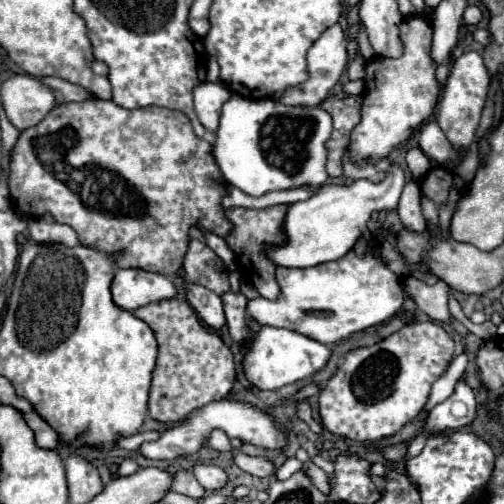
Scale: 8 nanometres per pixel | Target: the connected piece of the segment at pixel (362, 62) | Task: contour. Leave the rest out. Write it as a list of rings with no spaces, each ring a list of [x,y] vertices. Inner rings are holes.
[[[358,55],[356,61],[348,65],[348,79],[350,79],[350,81],[364,79],[364,67],[366,67],[366,59],[364,59],[362,55]]]

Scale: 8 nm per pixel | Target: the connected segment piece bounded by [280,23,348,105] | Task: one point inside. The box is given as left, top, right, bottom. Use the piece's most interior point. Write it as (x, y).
(327, 58)

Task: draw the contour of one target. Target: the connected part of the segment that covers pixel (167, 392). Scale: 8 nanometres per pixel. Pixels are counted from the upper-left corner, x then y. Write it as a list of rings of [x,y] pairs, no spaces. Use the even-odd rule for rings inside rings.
[[[166,299],[150,303],[134,311],[134,315],[146,321],[158,339],[158,361],[152,373],[152,389],[148,411],[150,417],[160,423],[178,423],[192,411],[204,407],[210,401],[224,399],[236,379],[234,355],[222,341],[220,333],[208,329],[198,319],[196,311],[186,299]]]

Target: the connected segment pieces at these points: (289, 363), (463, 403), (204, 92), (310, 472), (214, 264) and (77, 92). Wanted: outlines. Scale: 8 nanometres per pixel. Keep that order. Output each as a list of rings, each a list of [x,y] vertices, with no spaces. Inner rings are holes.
[[[260,327],[260,331],[254,333],[254,337],[248,341],[248,345],[244,345],[242,351],[244,375],[258,389],[278,389],[288,383],[308,379],[330,359],[330,349],[326,345],[296,331],[276,327]]]
[[[458,381],[454,393],[438,403],[426,421],[426,427],[430,433],[446,431],[446,429],[460,429],[476,417],[476,397],[472,387],[466,381]]]
[[[206,81],[194,89],[194,109],[206,131],[216,133],[222,105],[226,103],[226,99],[230,99],[230,95],[232,91],[222,81],[218,83]]]
[[[300,449],[298,453],[296,453],[296,459],[302,463],[302,473],[306,473],[308,475],[308,479],[324,493],[324,495],[330,495],[330,483],[328,483],[328,475],[320,469],[320,467],[316,467],[314,463],[312,463],[312,459],[310,459],[310,455],[306,453],[306,449]]]
[[[192,239],[182,265],[186,269],[186,281],[200,283],[216,295],[222,295],[230,289],[226,265],[208,245],[200,243],[198,239]]]
[[[44,77],[42,81],[54,91],[58,105],[70,103],[70,101],[86,101],[92,97],[84,87],[74,85],[70,81],[64,81],[64,79],[58,79],[58,77]]]

